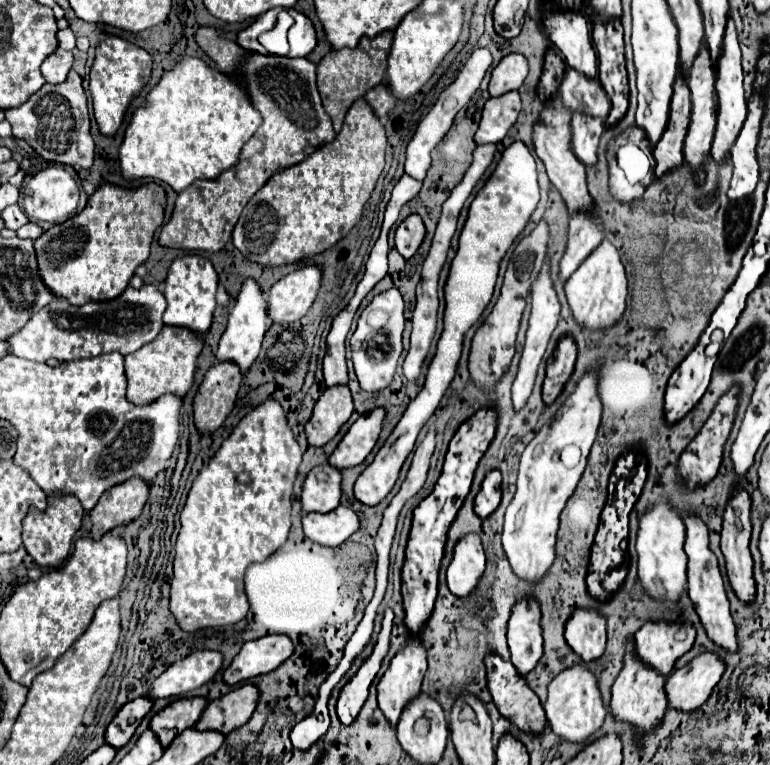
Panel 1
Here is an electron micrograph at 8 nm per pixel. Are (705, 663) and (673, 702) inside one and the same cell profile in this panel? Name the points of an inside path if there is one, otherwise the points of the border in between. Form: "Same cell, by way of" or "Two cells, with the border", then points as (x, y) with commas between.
Same cell, by way of (693, 683)

